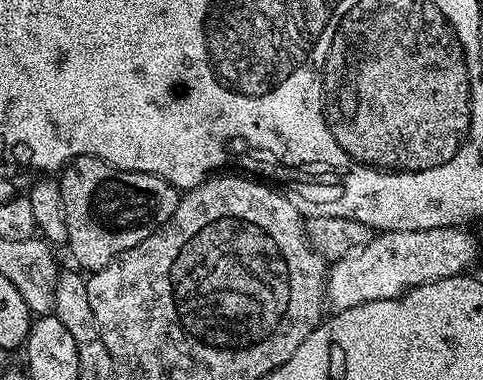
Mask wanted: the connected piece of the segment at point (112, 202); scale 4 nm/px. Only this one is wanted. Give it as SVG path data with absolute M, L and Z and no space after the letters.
M75 157L63 166L58 182L69 227L69 250L80 265L76 266L83 271L105 268L112 259L140 245L150 233L157 232L171 218L181 196L180 190L157 175L115 169L96 157Z

